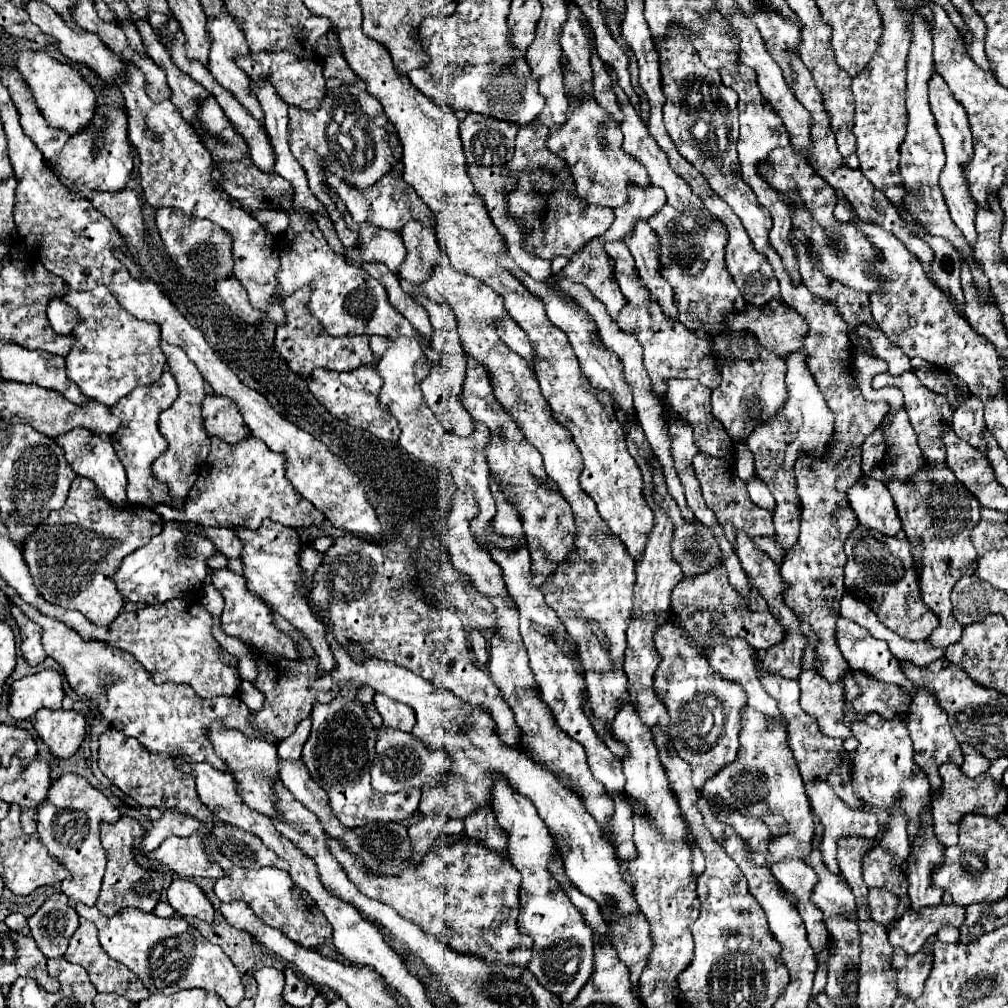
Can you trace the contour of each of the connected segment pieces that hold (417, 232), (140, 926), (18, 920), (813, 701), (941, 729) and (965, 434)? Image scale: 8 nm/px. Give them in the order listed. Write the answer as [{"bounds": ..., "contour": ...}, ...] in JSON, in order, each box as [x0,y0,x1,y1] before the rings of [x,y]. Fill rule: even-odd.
[{"bounds":[400,221,448,283],"contour":[[[408,221],[402,229],[402,239],[408,251],[404,267],[400,269],[402,279],[410,283],[422,283],[434,265],[448,265],[448,257],[438,245],[434,227]]]},{"bounds":[76,905,244,1007],"contour":[[[76,905],[76,911],[82,919],[92,921],[98,927],[100,945],[104,947],[104,951],[112,959],[132,969],[148,991],[172,995],[182,989],[202,987],[220,995],[228,1003],[228,1007],[236,1007],[244,999],[244,985],[236,967],[218,945],[204,939],[198,929],[186,919],[162,919],[154,913],[136,909],[124,909],[114,917],[106,917],[96,907],[86,905]]]},{"bounds":[4,913,30,935],"contour":[[[10,913],[4,923],[6,923],[10,929],[14,929],[14,931],[18,931],[18,933],[22,933],[22,935],[30,935],[30,931],[28,931],[28,919],[26,919],[22,913]]]},{"bounds":[798,621,852,739],"contour":[[[806,621],[800,623],[800,631],[802,631],[802,635],[808,639],[808,647],[804,649],[804,659],[802,659],[802,673],[800,673],[800,679],[798,679],[800,689],[802,689],[802,693],[800,693],[800,707],[802,707],[802,711],[806,711],[812,719],[816,719],[818,725],[826,725],[826,735],[828,735],[828,737],[848,739],[848,737],[852,737],[852,731],[842,723],[842,717],[844,717],[844,685],[842,685],[842,683],[832,685],[832,683],[828,683],[826,679],[822,679],[822,677],[814,671],[812,663],[814,663],[816,635],[814,635],[814,631],[810,629],[810,625],[808,625]]]},{"bounds":[908,691,964,787],"contour":[[[918,691],[918,695],[914,697],[912,701],[912,707],[910,707],[910,721],[908,721],[908,731],[910,731],[910,737],[912,737],[912,743],[914,743],[914,761],[916,765],[928,775],[928,781],[932,787],[938,787],[940,785],[940,775],[938,775],[938,767],[946,761],[954,761],[958,767],[964,763],[964,757],[962,757],[962,751],[960,751],[960,743],[956,741],[956,737],[948,725],[948,719],[946,719],[946,713],[944,709],[938,707],[936,703],[936,697],[926,693],[926,691]],[[954,745],[958,745],[958,749],[954,749],[948,757],[948,749],[952,749]]]},{"bounds":[952,397,986,451],"contour":[[[970,397],[958,405],[952,421],[952,429],[956,431],[956,435],[980,451],[986,449],[986,443],[980,439],[980,433],[986,427],[982,413],[984,405],[980,403],[980,399]]]}]

